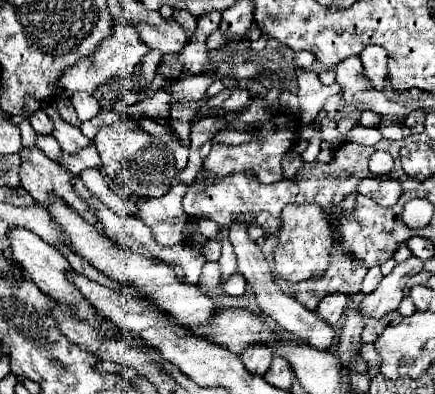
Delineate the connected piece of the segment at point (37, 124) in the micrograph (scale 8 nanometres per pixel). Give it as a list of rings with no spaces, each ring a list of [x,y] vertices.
[[[38,110],[32,118],[30,118],[30,124],[32,128],[38,132],[38,134],[52,134],[52,120],[48,118],[48,114],[44,110]]]

